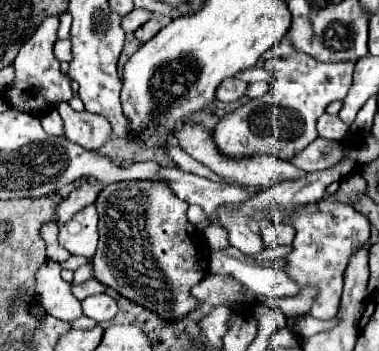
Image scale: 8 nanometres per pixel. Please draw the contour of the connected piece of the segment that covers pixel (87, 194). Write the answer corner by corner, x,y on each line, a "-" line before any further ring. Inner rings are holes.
81,184
77,190
73,190
57,208
57,216
59,216
57,224
63,224
63,220
71,218
79,208
93,204
99,192
101,192
101,184

